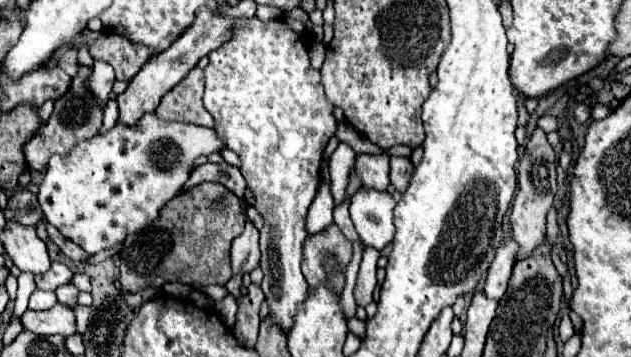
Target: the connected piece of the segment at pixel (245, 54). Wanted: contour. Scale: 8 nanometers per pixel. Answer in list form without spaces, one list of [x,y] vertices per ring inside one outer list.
[[[258,17],[238,19],[232,29],[232,37],[218,49],[208,53],[208,65],[204,67],[206,91],[204,105],[214,117],[216,133],[228,149],[232,149],[242,165],[240,171],[254,193],[254,207],[264,217],[264,227],[260,229],[260,251],[262,251],[262,291],[270,303],[270,315],[284,331],[292,327],[292,317],[296,305],[306,299],[308,283],[302,273],[304,261],[304,241],[306,231],[306,211],[316,195],[320,183],[320,159],[330,137],[336,133],[334,105],[328,103],[324,87],[320,83],[320,71],[312,69],[308,43],[302,33],[292,31],[284,19],[270,19],[262,23]]]

